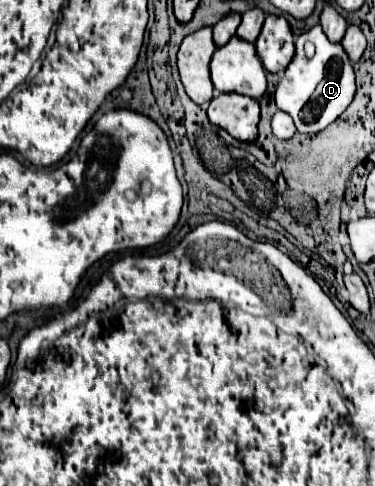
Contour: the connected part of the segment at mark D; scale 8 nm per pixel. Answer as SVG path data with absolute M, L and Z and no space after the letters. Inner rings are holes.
M319 24L297 36L295 48L297 48L295 58L291 60L291 64L283 72L283 78L277 84L275 102L279 110L287 112L293 118L299 132L319 132L327 128L331 122L335 122L353 102L355 96L353 62L349 60L341 42L331 42ZM307 40L315 44L315 54L311 58L303 50L303 44Z

